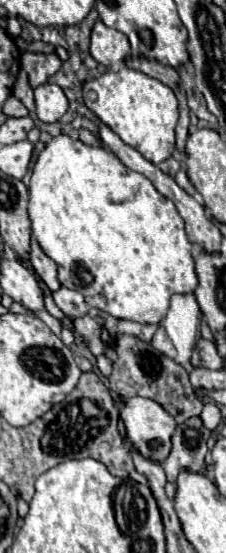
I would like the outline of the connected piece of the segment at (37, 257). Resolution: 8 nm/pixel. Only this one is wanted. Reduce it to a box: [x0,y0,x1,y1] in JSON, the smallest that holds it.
[29,238,61,292]

